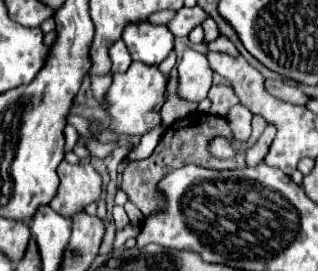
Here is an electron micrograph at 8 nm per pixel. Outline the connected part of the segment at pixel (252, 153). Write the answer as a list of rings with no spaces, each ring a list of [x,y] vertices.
[[[267,124],[267,130],[261,134],[261,138],[249,148],[245,150],[245,158],[247,158],[247,166],[255,166],[259,162],[263,162],[265,158],[265,152],[269,150],[269,144],[273,142],[273,136],[275,136],[277,128],[273,128],[273,124]]]

